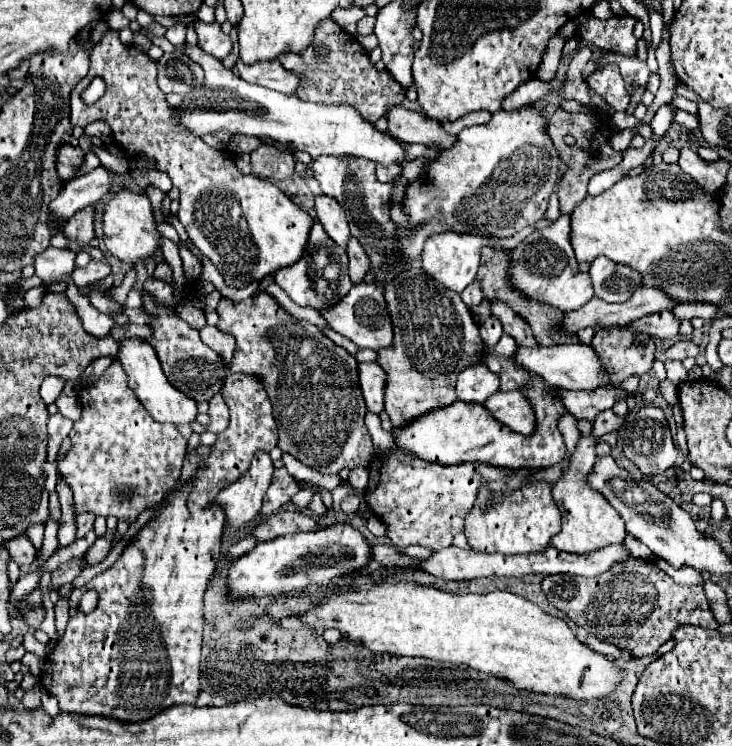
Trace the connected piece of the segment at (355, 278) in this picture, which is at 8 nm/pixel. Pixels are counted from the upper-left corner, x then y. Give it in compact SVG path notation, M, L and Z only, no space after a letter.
M350 239L348 241L348 259L350 259L350 265L348 265L348 271L350 271L350 279L354 285L362 283L370 271L370 261L366 259L366 253L362 251L362 245L358 245L356 239Z

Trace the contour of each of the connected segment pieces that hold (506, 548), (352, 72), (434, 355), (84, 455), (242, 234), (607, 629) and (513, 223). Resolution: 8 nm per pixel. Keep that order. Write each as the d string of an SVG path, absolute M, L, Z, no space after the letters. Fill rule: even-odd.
M534 483L532 487L520 487L510 497L504 497L490 511L484 511L484 487L478 493L476 505L466 517L466 537L472 551L478 553L536 553L550 547L552 535L560 531L560 511L552 499L552 487L548 483Z
M324 19L318 25L318 31L306 51L300 55L290 55L290 59L280 55L278 61L288 69L298 71L302 79L306 79L306 89L302 87L302 91L298 91L300 99L320 103L348 103L370 123L382 117L390 107L402 105L406 97L406 91L402 91L402 87L398 87L398 83L394 83L386 71L378 71L372 65L368 51L356 41L356 37L348 35L332 19Z
M418 263L410 267L410 271L398 273L394 283L386 283L384 287L386 303L390 307L390 315L394 319L394 347L386 351L378 351L378 363L388 373L388 387L386 387L386 407L384 411L390 415L394 429L402 429L416 421L418 417L448 407L456 401L456 375L478 363L484 355L484 341L478 333L478 323L470 309L464 305L458 293L442 287L436 279L430 279Z
M117 358L99 381L80 391L80 401L82 419L76 421L70 431L72 449L62 461L58 461L58 471L74 493L76 513L90 511L102 517L114 515L132 523L144 509L162 503L164 497L178 485L182 463L186 459L186 439L180 435L175 425L154 423L150 413L142 411L142 403L138 403L138 397L128 387L128 377Z
M108 29L102 39L94 45L90 55L90 71L88 75L74 87L70 95L70 121L72 125L80 123L92 123L96 119L106 121L114 131L114 141L128 151L130 155L150 157L156 159L158 171L164 171L170 175L172 183L180 191L180 209L178 219L184 225L188 237L192 243L204 253L222 273L228 287L246 287L254 281L262 281L268 275L274 275L276 271L294 265L302 259L308 243L310 229L314 225L314 219L302 211L298 205L294 205L274 183L258 179L254 175L242 175L232 159L228 157L228 151L212 149L208 147L200 137L186 135L184 131L178 131L178 123L172 115L172 107L166 103L164 93L156 85L156 63L136 47L126 47L118 39L118 31ZM100 75L106 81L106 93L100 101L94 105L84 105L80 101L80 93L90 85L90 81Z
M628 559L608 575L576 577L576 575L548 575L542 581L542 591L548 601L564 611L576 625L596 635L604 643L612 643L632 657L654 655L676 629L694 625L702 629L716 629L716 619L710 611L702 587L684 589L676 585L652 561Z
M524 105L516 111L496 111L486 125L474 125L460 131L458 147L454 147L454 151L440 151L440 157L430 161L430 177L434 179L432 189L422 191L418 187L410 191L410 195L406 195L406 203L402 203L410 217L410 225L406 229L398 227L406 263L420 257L424 241L434 233L456 231L512 237L526 225L534 225L546 215L548 197L562 177L562 159L552 137L548 135L542 111L538 111L534 105Z

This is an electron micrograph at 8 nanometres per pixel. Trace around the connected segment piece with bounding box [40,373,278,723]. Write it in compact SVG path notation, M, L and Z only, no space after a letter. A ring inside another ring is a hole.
M242 373L226 377L222 397L230 409L230 425L218 435L210 457L202 459L198 475L170 493L162 513L144 525L132 543L126 545L122 557L104 573L96 575L86 585L78 587L70 595L70 619L62 639L56 643L46 659L46 667L40 675L44 689L60 703L62 713L98 715L124 723L138 723L152 719L172 705L194 705L200 695L200 647L204 627L204 591L220 561L224 515L220 507L214 507L214 495L234 483L250 469L256 451L272 451L276 447L276 423L272 417L270 399L258 383L258 379ZM94 589L98 593L98 607L92 613L78 609L80 597ZM146 605L144 611L138 607Z

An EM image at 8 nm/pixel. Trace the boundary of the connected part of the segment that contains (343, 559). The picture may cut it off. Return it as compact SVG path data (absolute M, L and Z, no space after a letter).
M334 523L310 533L294 533L258 543L250 553L236 559L228 571L228 589L234 601L254 597L266 603L266 597L290 595L308 585L330 583L366 567L372 559L372 543L348 523Z

